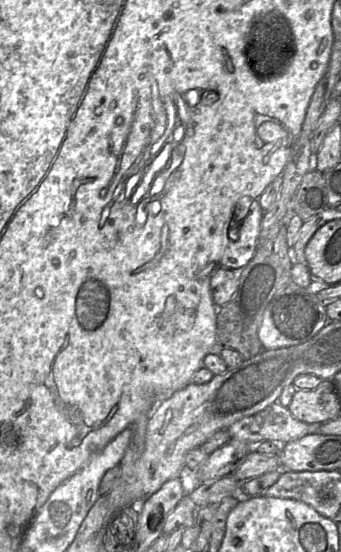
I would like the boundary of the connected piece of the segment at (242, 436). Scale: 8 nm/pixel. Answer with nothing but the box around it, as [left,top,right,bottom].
[227,402,317,446]

